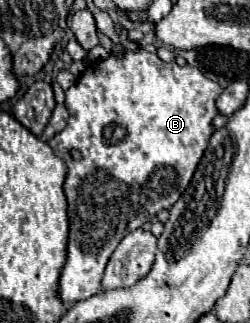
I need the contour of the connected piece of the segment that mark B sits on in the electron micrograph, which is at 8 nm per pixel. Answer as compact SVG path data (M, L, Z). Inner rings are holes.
M126 47L120 57L110 53L106 59L90 63L82 77L66 91L64 105L70 111L68 125L48 139L52 151L68 165L64 193L68 199L70 239L68 259L58 289L64 303L76 303L96 295L100 291L104 267L122 237L142 227L158 209L172 209L180 199L214 133L212 121L218 115L216 101L220 91L222 87L208 79L198 67L180 67L176 61L164 63L156 53L144 49L130 51ZM72 149L82 153L82 161L70 157Z

